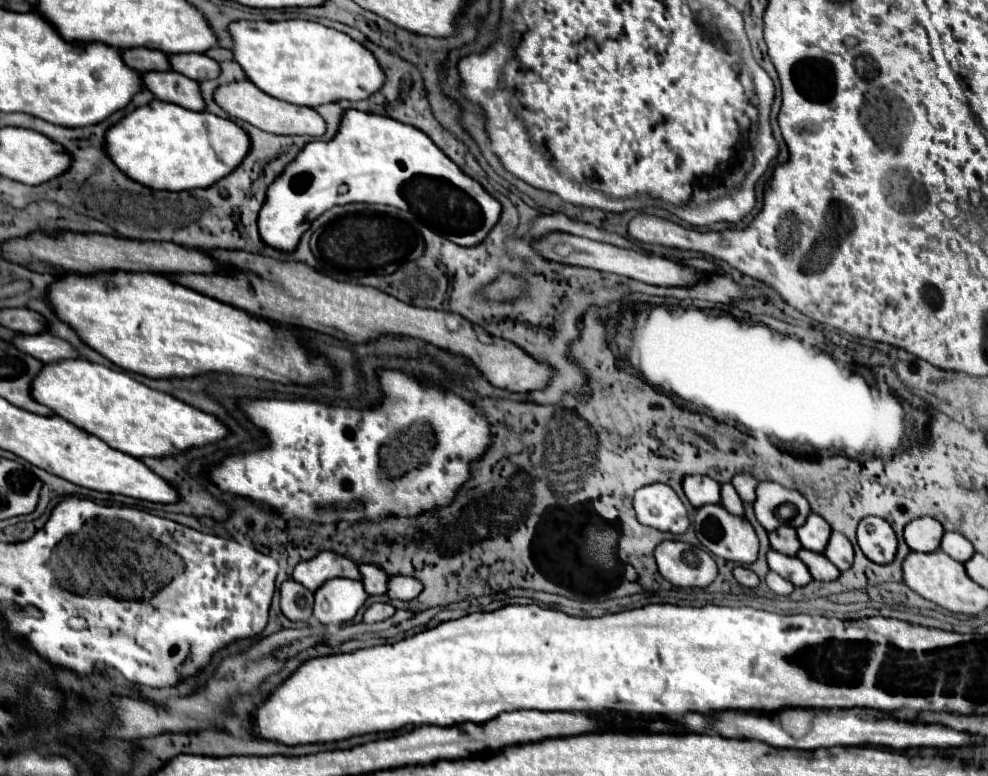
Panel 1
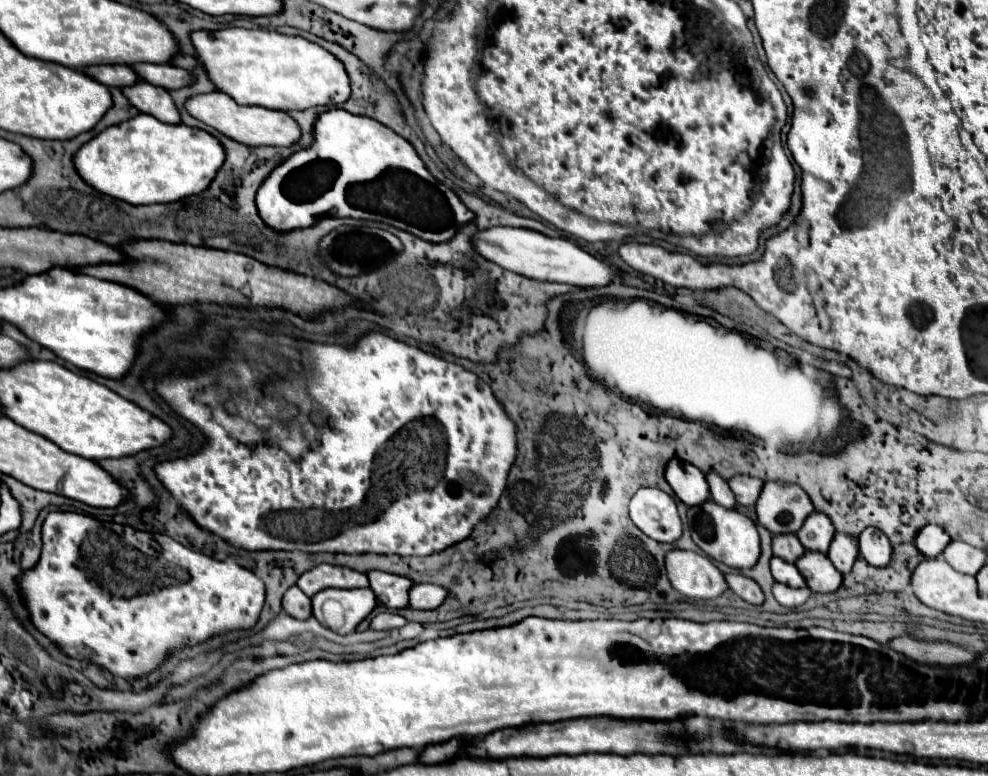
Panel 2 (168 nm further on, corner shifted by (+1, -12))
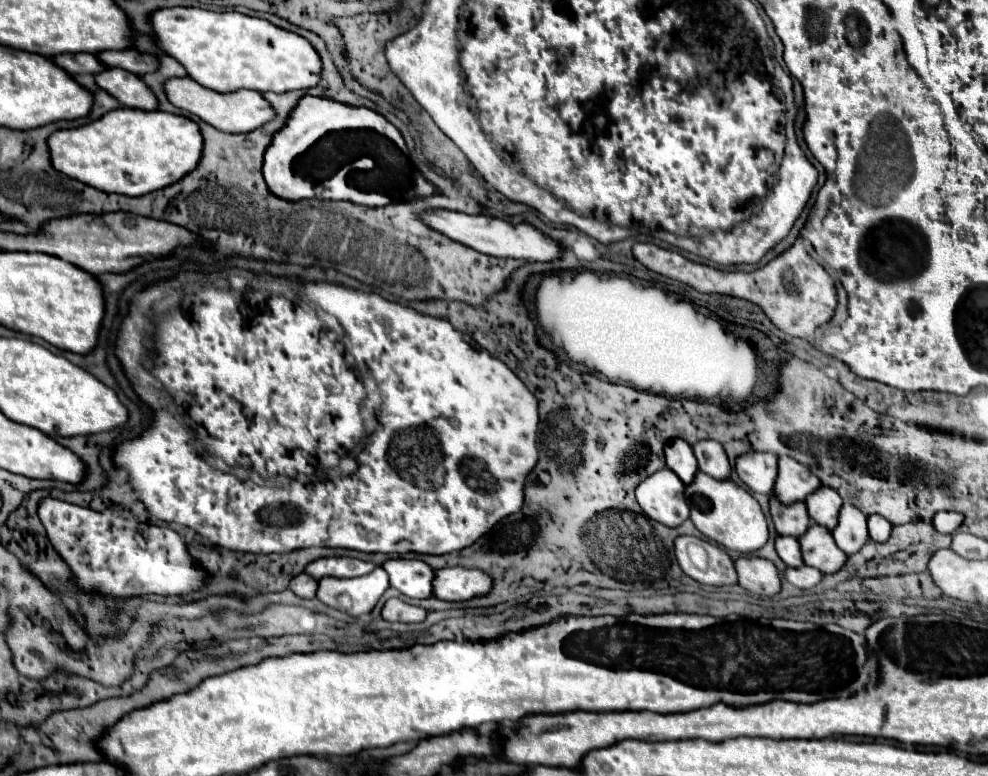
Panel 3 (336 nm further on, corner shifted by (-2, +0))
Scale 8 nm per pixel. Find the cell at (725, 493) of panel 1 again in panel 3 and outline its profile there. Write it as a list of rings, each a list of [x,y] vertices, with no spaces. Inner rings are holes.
[[[698,440],[692,444],[694,456],[698,460],[698,468],[718,480],[730,478],[730,462],[724,452],[724,446],[716,440]]]

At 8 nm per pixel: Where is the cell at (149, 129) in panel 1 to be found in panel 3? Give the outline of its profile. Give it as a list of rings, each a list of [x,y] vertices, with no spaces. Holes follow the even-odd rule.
[[[134,108],[110,110],[90,124],[56,130],[48,138],[52,168],[84,184],[92,184],[92,188],[100,188],[102,192],[126,196],[144,196],[178,182],[196,168],[202,146],[204,138],[192,120],[160,110],[146,112]]]

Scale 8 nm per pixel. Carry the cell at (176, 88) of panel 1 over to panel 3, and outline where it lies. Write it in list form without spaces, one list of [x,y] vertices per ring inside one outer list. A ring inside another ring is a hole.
[[[108,68],[104,72],[94,74],[94,80],[98,88],[114,96],[126,108],[138,108],[138,110],[156,108],[156,96],[136,74],[130,74],[120,68]]]

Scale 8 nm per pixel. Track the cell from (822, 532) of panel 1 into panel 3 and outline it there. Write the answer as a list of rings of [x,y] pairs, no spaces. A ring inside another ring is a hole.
[[[820,486],[816,492],[812,492],[812,496],[808,496],[806,506],[812,522],[826,526],[828,530],[834,530],[842,508],[842,498],[836,490],[832,490],[830,486]]]

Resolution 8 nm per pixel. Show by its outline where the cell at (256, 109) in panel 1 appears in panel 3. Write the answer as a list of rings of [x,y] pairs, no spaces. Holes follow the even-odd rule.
[[[184,76],[184,78],[166,80],[164,92],[166,92],[166,98],[170,100],[172,106],[198,116],[200,120],[204,120],[206,124],[210,124],[222,132],[250,132],[258,126],[264,126],[274,116],[270,104],[256,90],[236,90],[236,92],[220,94],[220,92],[208,90],[208,88],[200,86],[198,82],[194,82],[192,78]]]

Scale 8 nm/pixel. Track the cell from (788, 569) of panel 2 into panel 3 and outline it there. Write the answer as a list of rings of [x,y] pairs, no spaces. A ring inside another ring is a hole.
[[[776,536],[776,552],[784,560],[786,566],[798,568],[804,564],[798,538],[794,538],[794,536]]]

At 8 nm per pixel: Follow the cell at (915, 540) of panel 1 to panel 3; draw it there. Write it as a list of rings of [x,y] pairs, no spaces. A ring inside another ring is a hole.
[[[938,512],[934,516],[934,526],[942,534],[956,532],[962,522],[964,522],[964,514],[960,514],[960,512]]]

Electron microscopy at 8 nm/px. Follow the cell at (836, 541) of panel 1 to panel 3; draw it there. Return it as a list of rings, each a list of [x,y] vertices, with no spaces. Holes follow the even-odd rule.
[[[844,504],[840,510],[840,518],[836,528],[832,530],[836,544],[850,556],[858,552],[868,540],[866,514],[852,504]]]

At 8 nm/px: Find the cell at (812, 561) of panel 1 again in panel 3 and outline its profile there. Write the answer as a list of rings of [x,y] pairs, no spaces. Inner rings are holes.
[[[812,524],[808,532],[804,532],[804,536],[800,536],[798,540],[802,546],[804,564],[818,568],[822,574],[838,572],[848,558],[836,546],[832,532],[828,532],[828,528],[820,528],[818,524]]]

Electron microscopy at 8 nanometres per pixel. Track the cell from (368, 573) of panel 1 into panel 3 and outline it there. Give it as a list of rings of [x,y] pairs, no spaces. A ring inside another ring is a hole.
[[[396,558],[384,564],[384,570],[390,576],[390,586],[400,590],[408,598],[428,598],[432,596],[434,570],[422,560]]]

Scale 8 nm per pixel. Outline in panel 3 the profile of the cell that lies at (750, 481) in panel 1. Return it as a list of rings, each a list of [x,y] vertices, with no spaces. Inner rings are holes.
[[[748,452],[738,456],[736,472],[740,480],[754,492],[770,494],[778,476],[778,456],[772,452]]]

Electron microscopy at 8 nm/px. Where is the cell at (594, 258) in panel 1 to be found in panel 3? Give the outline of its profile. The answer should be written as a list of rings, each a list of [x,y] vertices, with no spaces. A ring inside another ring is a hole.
[[[424,210],[418,214],[418,218],[428,228],[434,228],[436,232],[448,236],[450,240],[456,240],[456,242],[470,246],[478,252],[484,252],[488,256],[518,258],[518,260],[526,260],[526,262],[550,262],[550,260],[560,258],[560,254],[562,254],[560,242],[544,236],[530,224],[510,226],[508,222],[488,216],[488,214],[464,214],[464,212],[454,212],[454,210]]]

